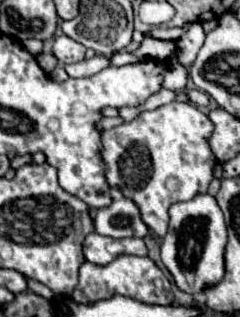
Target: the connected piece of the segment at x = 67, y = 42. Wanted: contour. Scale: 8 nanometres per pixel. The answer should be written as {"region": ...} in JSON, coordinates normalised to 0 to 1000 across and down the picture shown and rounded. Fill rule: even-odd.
{"region":[[[238,114],[221,139],[221,170],[254,202],[304,202],[354,183],[354,151],[288,114]]]}

